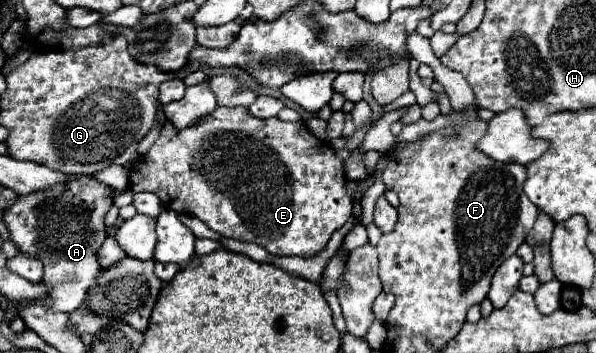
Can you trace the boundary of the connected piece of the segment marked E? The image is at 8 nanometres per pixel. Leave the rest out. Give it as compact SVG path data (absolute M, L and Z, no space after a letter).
M217 105L217 109L199 119L199 123L193 123L191 127L179 131L175 125L171 125L171 121L167 121L163 125L163 131L159 135L159 139L153 143L153 147L143 155L143 161L137 161L131 169L131 177L129 177L129 189L133 193L141 193L141 191L149 191L155 193L165 209L177 211L177 213L189 213L195 215L197 219L201 219L209 229L217 231L223 237L231 237L231 239L239 239L239 241L251 241L261 245L265 251L273 253L273 255L297 255L297 257L313 257L317 255L321 249L325 249L325 245L329 243L331 235L343 227L349 217L351 217L351 199L345 193L345 169L343 169L343 161L335 155L335 151L319 141L305 123L285 123L277 117L271 119L259 119L255 115L249 113L247 107L221 107Z

